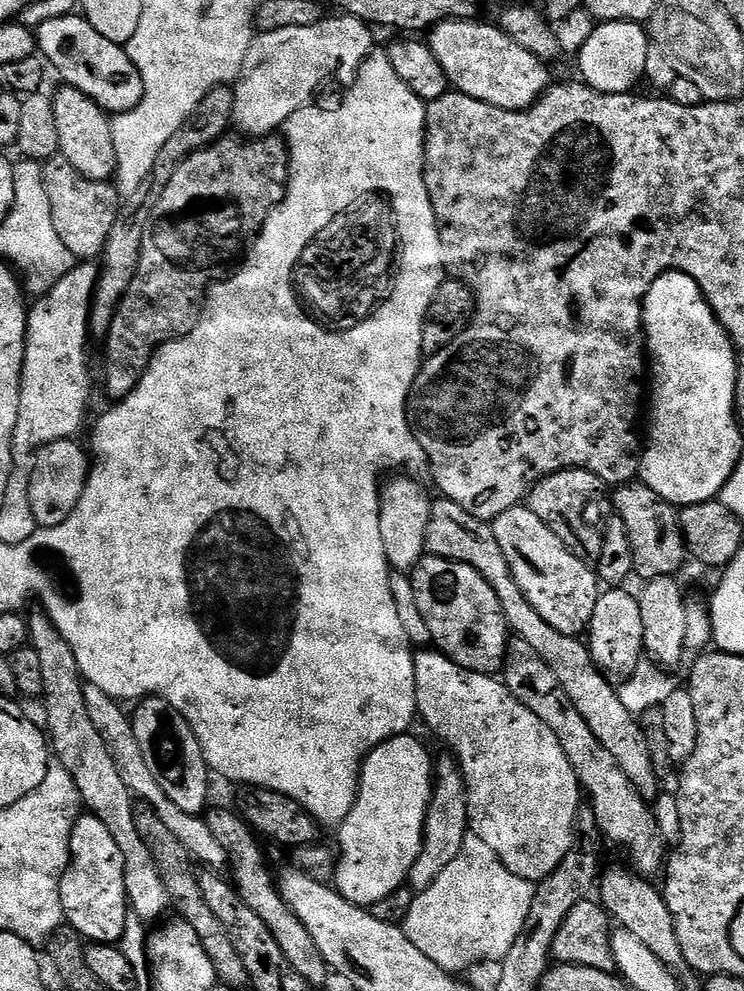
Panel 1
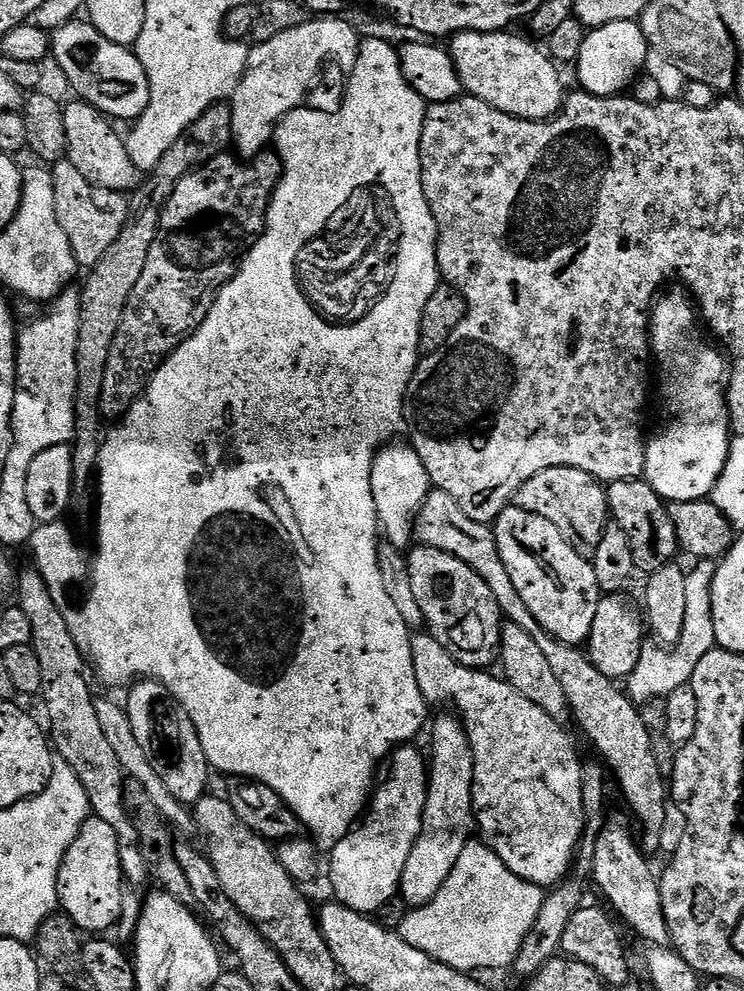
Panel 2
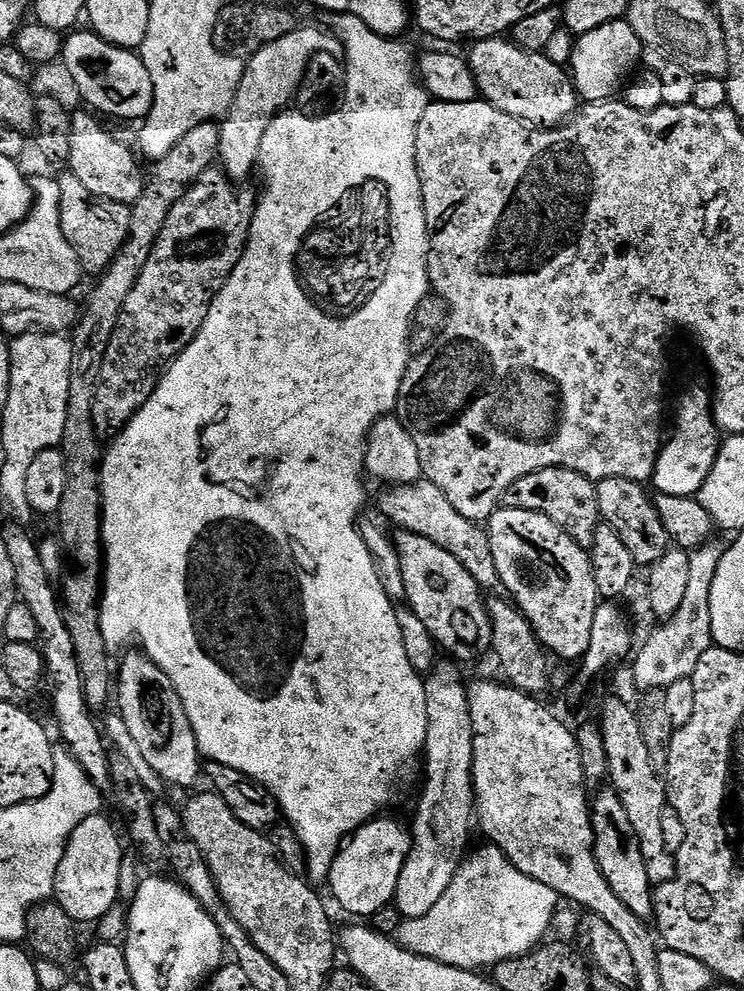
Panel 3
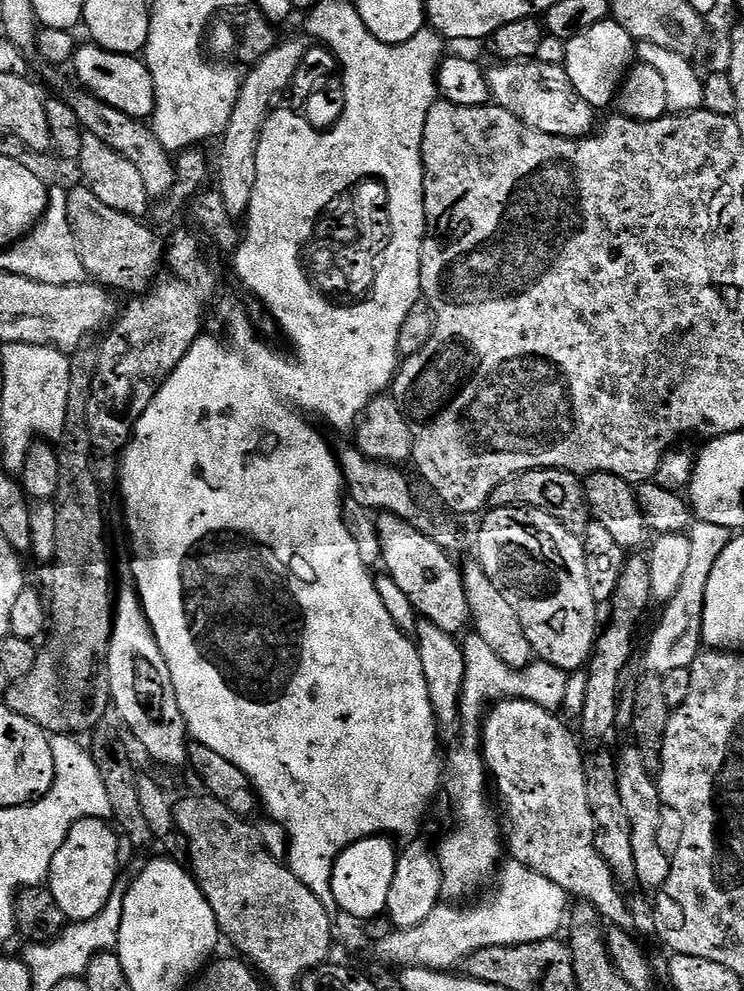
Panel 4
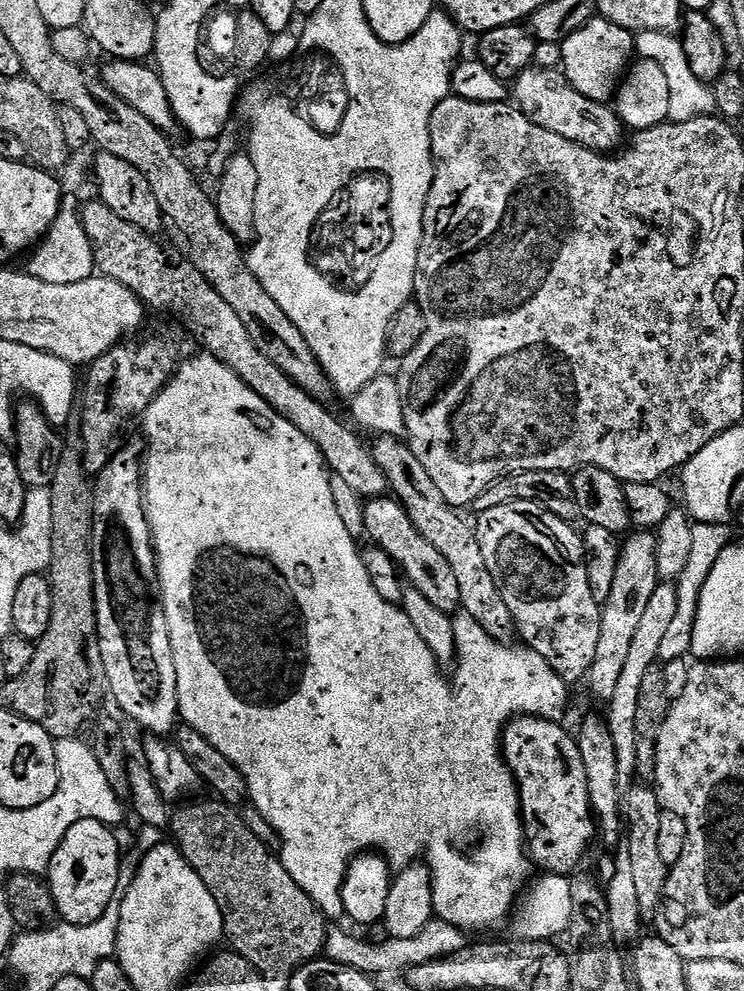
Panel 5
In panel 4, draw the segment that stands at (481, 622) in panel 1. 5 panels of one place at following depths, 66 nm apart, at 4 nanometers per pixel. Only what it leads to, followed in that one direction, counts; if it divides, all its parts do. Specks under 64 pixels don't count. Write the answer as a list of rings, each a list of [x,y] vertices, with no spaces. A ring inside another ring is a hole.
[[[386,512],[377,515],[376,525],[382,542],[386,575],[398,582],[402,594],[410,598],[417,613],[443,632],[460,634],[464,627],[469,627],[472,615],[470,602],[466,598],[461,565],[455,564],[448,557],[451,555],[446,549],[438,546],[438,542],[434,542],[426,534],[422,534],[422,530],[394,514]]]

